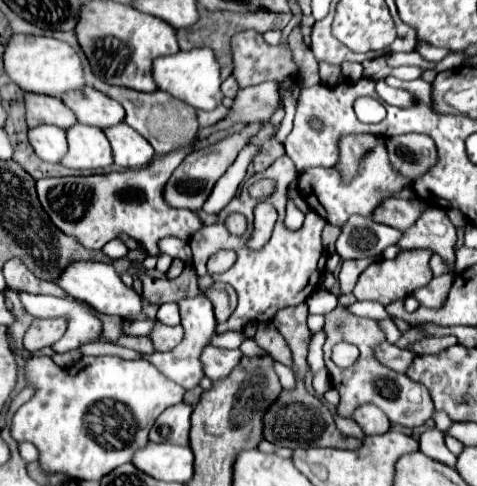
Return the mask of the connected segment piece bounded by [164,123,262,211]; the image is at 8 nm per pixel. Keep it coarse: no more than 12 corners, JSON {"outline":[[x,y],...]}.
{"outline":[[250,123],[172,173],[164,197],[172,207],[202,209],[216,181],[262,123]]}

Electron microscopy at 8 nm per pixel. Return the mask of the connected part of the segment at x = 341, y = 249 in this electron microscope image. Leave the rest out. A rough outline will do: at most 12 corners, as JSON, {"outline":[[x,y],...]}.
{"outline":[[352,215],[336,241],[346,259],[378,257],[400,231]]}

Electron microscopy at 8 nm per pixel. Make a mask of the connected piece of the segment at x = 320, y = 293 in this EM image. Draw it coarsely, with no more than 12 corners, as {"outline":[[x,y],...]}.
{"outline":[[318,289],[306,303],[310,313],[326,315],[336,307],[330,291]]}

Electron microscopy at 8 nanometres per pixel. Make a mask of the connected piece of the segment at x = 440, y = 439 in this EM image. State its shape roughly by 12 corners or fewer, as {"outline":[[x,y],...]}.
{"outline":[[426,429],[420,451],[430,459],[456,465],[456,457],[444,443],[444,433]]}

